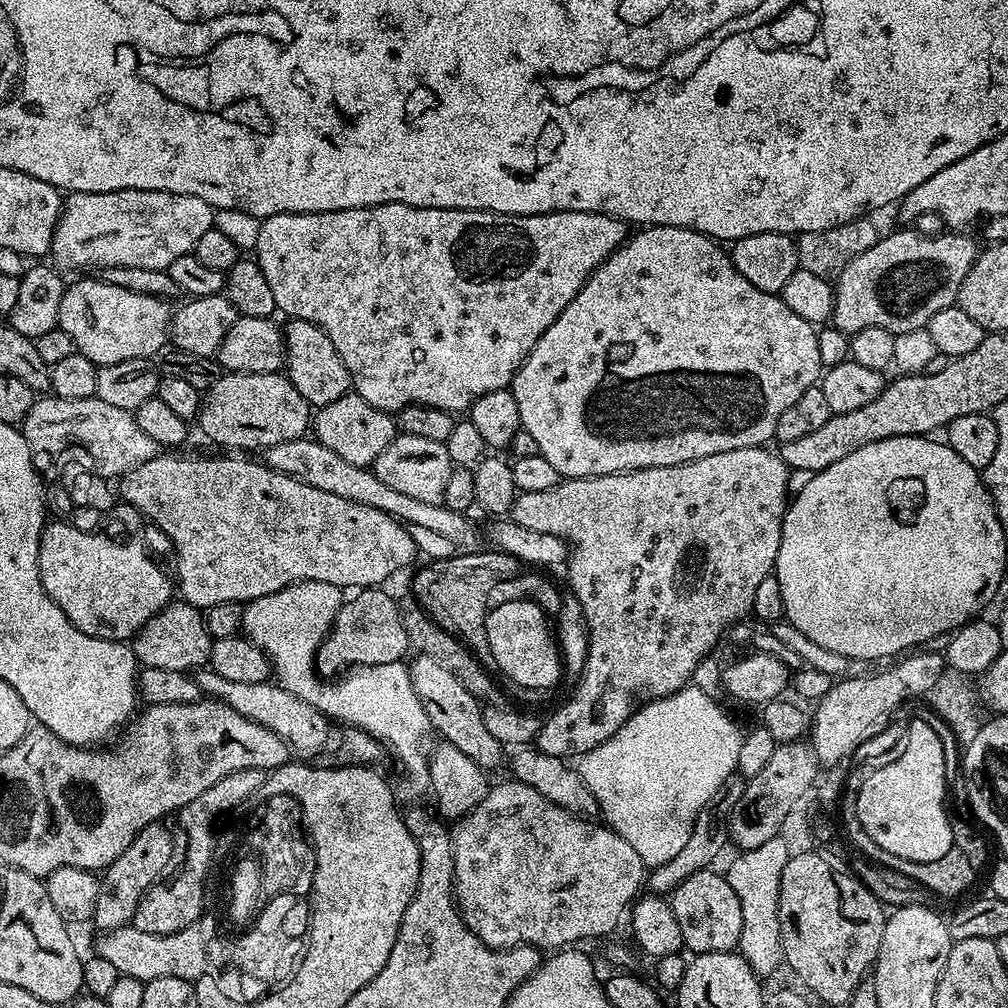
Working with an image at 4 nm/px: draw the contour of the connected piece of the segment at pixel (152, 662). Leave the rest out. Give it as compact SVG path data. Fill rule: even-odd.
M169 602L132 637L130 647L132 653L136 655L137 665L188 674L209 663L212 655L212 641L212 635L208 633L204 612L201 609L193 604Z

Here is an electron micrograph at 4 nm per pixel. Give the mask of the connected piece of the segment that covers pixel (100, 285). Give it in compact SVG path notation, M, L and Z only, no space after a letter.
M99 278L76 280L73 284L71 281L62 294L58 327L70 334L76 351L98 366L146 360L169 343L173 309L168 304L167 299L134 294L134 290L122 290L122 286L107 284Z

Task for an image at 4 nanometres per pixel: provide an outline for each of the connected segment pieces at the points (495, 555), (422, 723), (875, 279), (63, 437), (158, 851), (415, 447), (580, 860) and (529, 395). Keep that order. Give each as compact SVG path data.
M499 550L457 554L448 560L434 560L423 566L425 568L412 580L411 595L424 607L428 617L442 626L442 630L461 640L481 664L491 665L490 642L486 642L484 625L485 618L496 608L491 604L491 592L508 581L527 579L529 569Z
M300 580L281 592L247 601L242 632L258 650L267 654L275 683L302 698L302 702L313 704L333 721L342 720L343 725L361 728L378 738L408 771L409 786L427 789L428 732L431 733L433 727L418 694L414 694L407 667L403 663L352 666L339 677L341 680L337 684L328 684L332 682L325 682L316 671L316 652L324 637L332 631L341 603L342 589L338 586L330 582Z
M915 230L881 235L877 244L870 246L866 254L858 254L858 258L854 258L854 262L850 262L850 266L836 277L831 323L839 332L849 334L870 326L882 326L882 330L895 333L927 329L930 318L934 318L938 310L951 308L959 301L962 282L982 251L981 245L976 245L976 238L966 232L951 230L945 231L943 236L923 236Z
M51 394L45 395L43 398L38 398L34 402L34 406L30 410L30 414L26 414L24 423L22 425L22 431L26 442L32 447L33 453L39 454L40 452L44 456L61 456L61 461L69 464L81 464L83 468L89 468L94 474L103 476L105 478L123 478L134 466L142 466L142 462L150 462L155 456L161 455L162 449L159 444L154 442L154 438L148 437L147 434L138 426L135 415L126 410L118 410L118 406L110 406L110 402L102 402L96 399L95 396L90 398L62 398L61 396L53 396Z
M157 822L143 828L138 838L134 838L134 842L126 846L124 853L109 868L103 869L99 877L98 902L94 902L92 915L97 929L107 930L131 925L140 899L153 886L162 884L172 877L184 864L184 851L188 839L184 837L183 831L175 827L167 828L166 825L167 823Z
M397 434L378 454L370 466L376 476L393 490L416 498L421 502L443 505L446 494L446 481L450 479L453 462L444 442L433 442L430 438L418 438L414 434Z
M515 778L509 779L509 781L509 784L493 783L488 789L486 798L482 798L482 802L478 802L478 806L474 806L474 810L467 812L462 819L455 821L450 828L454 874L456 875L454 895L464 925L481 942L491 948L516 948L520 944L531 944L537 950L545 950L544 948L548 948L547 950L563 950L569 946L579 945L579 940L588 940L591 936L610 935L619 926L620 915L623 912L625 915L633 901L641 895L642 885L646 880L646 866L642 862L642 858L638 858L634 846L630 846L630 842L626 842L626 838L622 838L603 823L593 822L591 819L567 812L562 806L550 802L550 798L542 798L542 794L538 794L538 790L520 783Z
M644 226L639 230L633 231L628 239L621 244L618 250L614 250L614 254L610 254L610 258L606 258L599 266L590 274L590 278L582 286L582 290L578 290L578 294L574 294L574 298L570 302L570 306L566 306L566 310L562 310L562 314L558 314L558 318L546 330L546 334L542 334L542 338L538 338L538 342L534 346L534 350L530 350L530 354L522 362L522 366L516 375L512 377L510 391L514 402L518 402L518 414L520 415L520 426L525 432L529 432L534 438L534 442L538 442L538 450L540 455L546 458L546 462L551 462L554 470L558 470L561 478L571 478L580 480L584 476L609 476L610 474L618 474L619 472L636 472L639 468L661 468L662 466L674 466L675 464L685 464L691 460L698 458L706 458L710 454L718 454L726 450L738 450L739 448L759 448L769 443L776 434L778 426L778 418L782 418L782 414L789 406L794 406L794 402L798 402L798 398L802 398L802 394L806 394L806 390L817 387L818 381L822 376L822 365L818 358L818 338L816 337L817 329L810 322L806 322L806 318L798 318L798 314L794 314L794 310L790 310L790 306L786 306L786 302L780 299L775 292L763 292L758 290L758 286L746 282L746 278L742 278L742 274L738 274L738 270L734 270L734 262L731 255L727 251L724 252L719 243L710 236L704 236L700 232L694 231L692 228L679 228L678 226Z

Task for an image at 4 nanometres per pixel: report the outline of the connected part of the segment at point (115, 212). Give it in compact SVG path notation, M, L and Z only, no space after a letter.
M129 188L117 192L73 192L63 201L50 256L61 269L139 266L141 270L167 270L170 262L189 255L195 249L198 238L214 227L213 211L206 202L202 202L202 198L194 198L190 194Z

